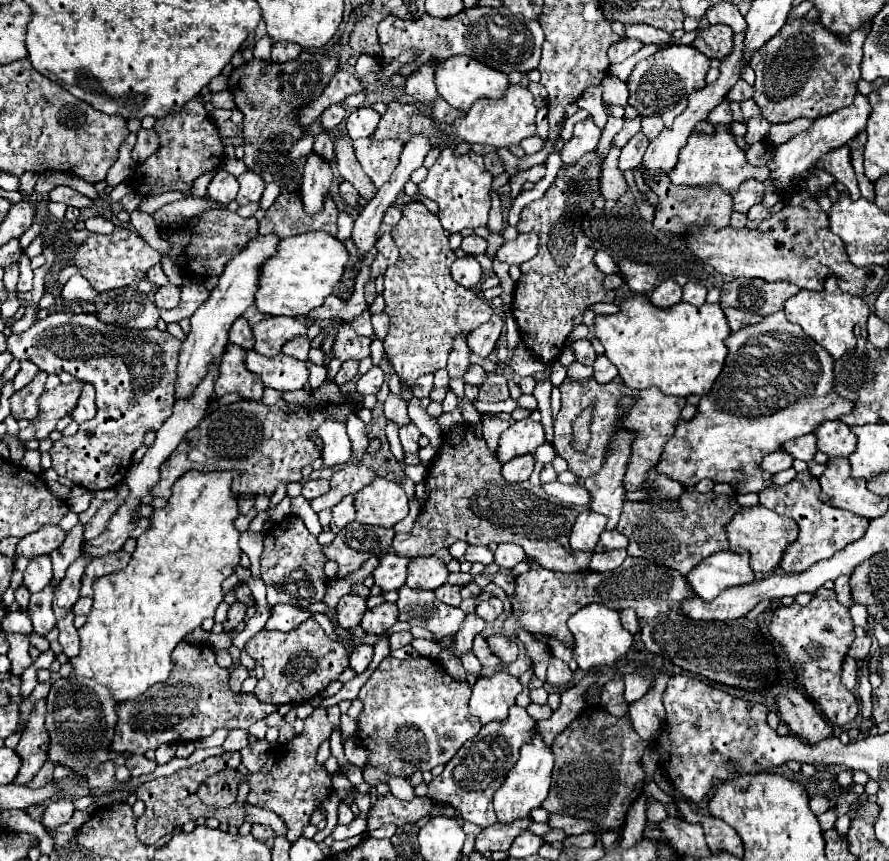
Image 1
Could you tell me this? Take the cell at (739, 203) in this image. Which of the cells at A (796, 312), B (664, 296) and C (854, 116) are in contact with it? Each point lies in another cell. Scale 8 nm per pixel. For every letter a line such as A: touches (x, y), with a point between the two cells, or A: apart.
A: apart
B: apart
C: touches (761, 199)

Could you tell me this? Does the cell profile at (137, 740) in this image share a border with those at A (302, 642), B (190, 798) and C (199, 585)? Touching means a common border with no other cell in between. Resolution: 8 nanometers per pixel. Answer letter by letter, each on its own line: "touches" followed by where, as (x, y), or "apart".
A: touches (263, 702)
B: apart
C: touches (144, 692)

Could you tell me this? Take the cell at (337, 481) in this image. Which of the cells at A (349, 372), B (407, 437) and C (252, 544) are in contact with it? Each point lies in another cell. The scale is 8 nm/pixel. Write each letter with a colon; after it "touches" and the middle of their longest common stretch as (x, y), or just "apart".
A: apart
B: apart
C: apart

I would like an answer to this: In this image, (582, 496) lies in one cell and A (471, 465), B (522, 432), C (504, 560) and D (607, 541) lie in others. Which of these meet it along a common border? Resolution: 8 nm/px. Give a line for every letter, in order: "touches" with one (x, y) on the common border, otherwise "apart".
A: touches (569, 505)
B: apart
C: apart
D: apart

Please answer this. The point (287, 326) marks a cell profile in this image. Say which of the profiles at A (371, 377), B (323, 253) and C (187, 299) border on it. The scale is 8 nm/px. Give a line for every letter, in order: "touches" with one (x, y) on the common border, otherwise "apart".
A: apart
B: touches (281, 316)
C: apart

